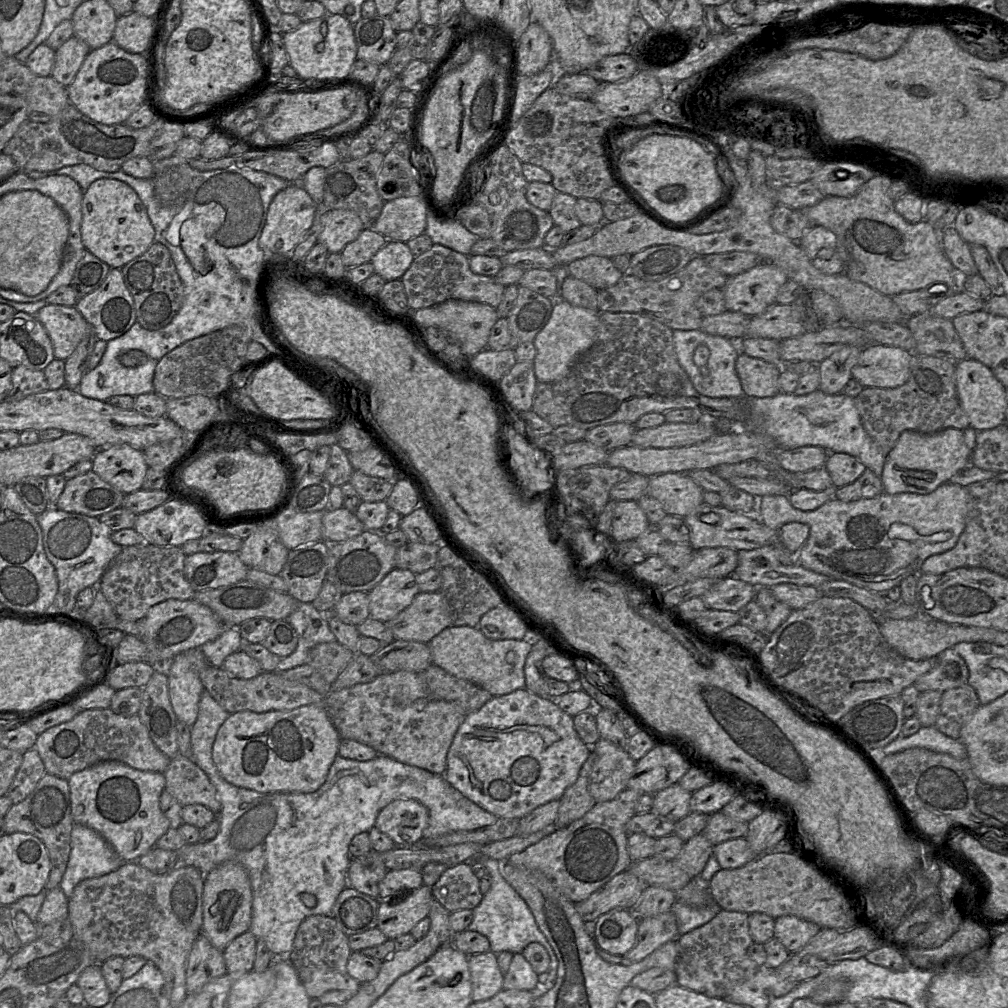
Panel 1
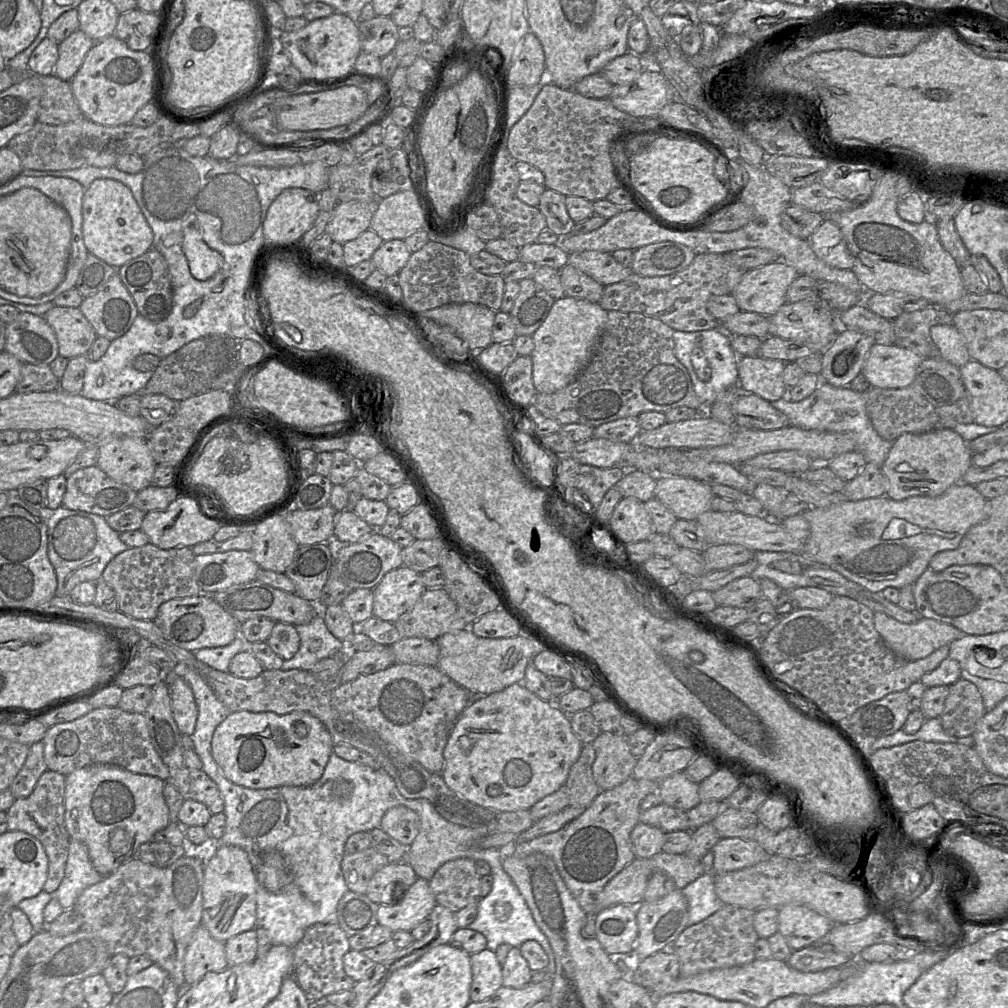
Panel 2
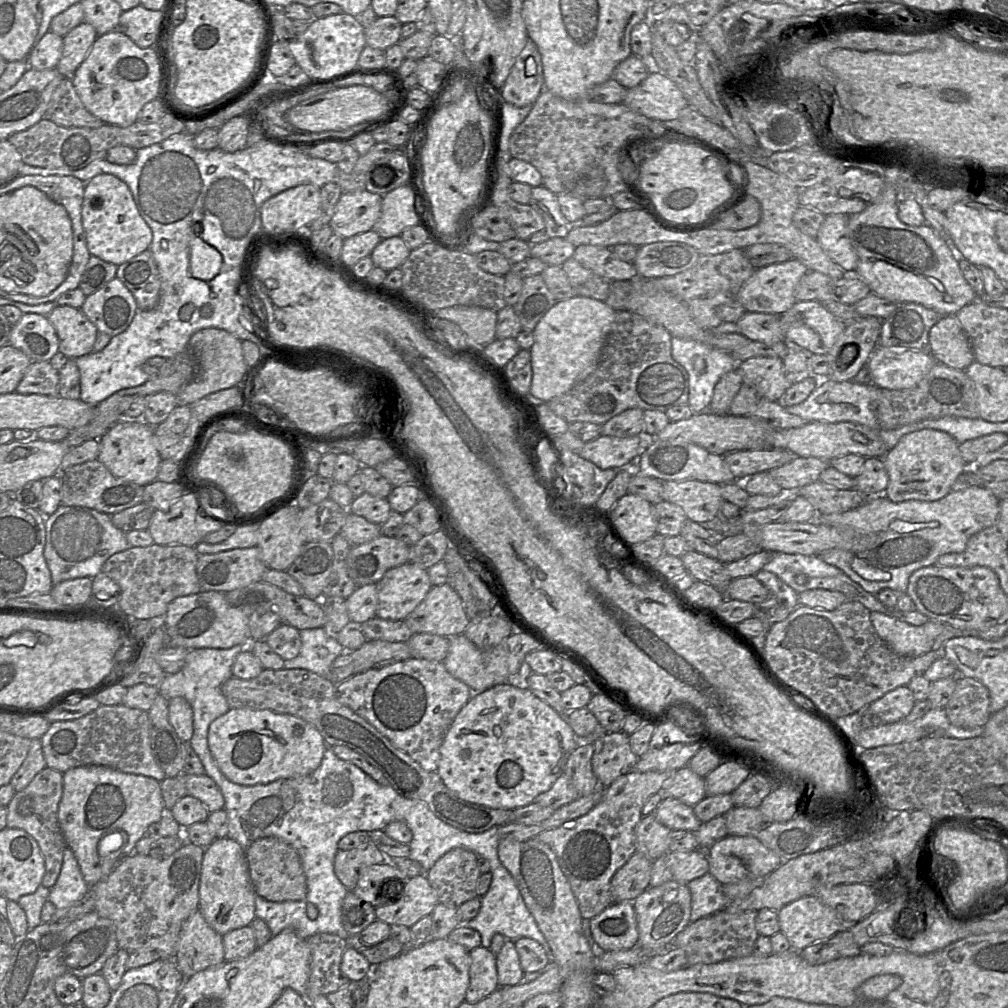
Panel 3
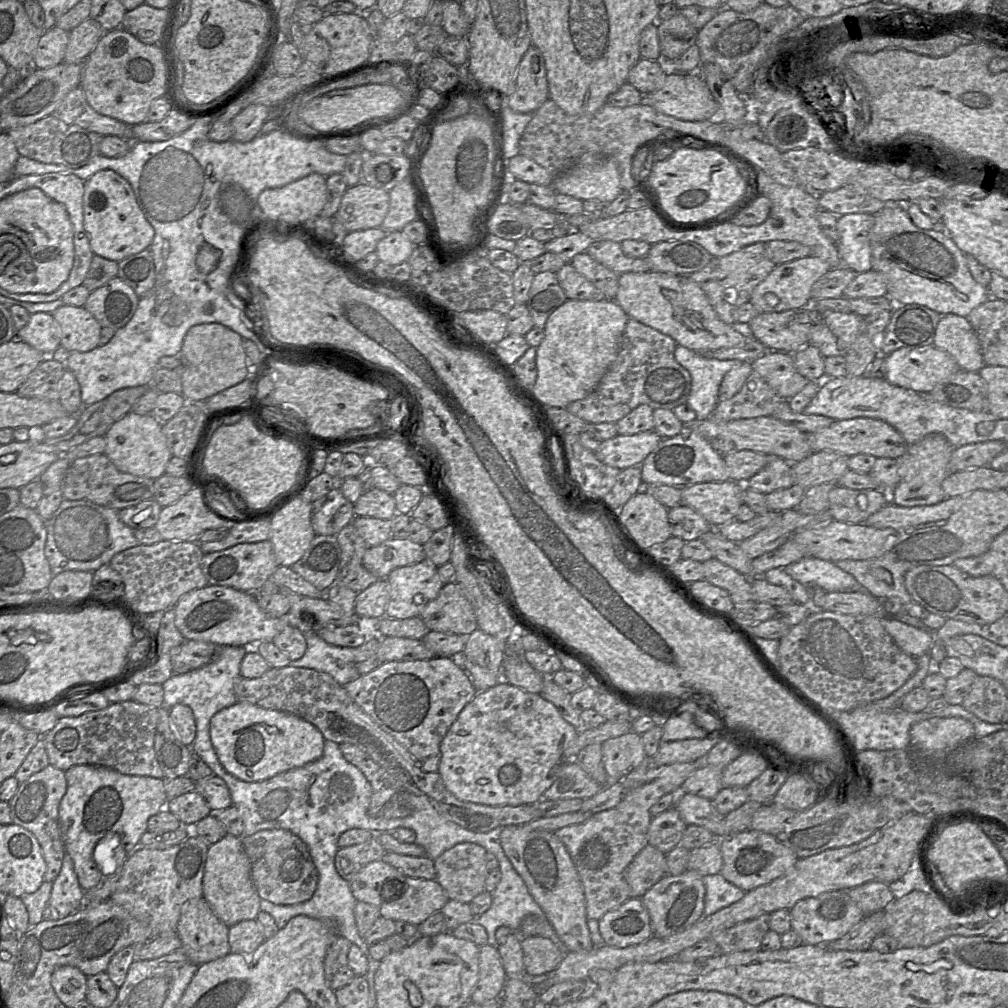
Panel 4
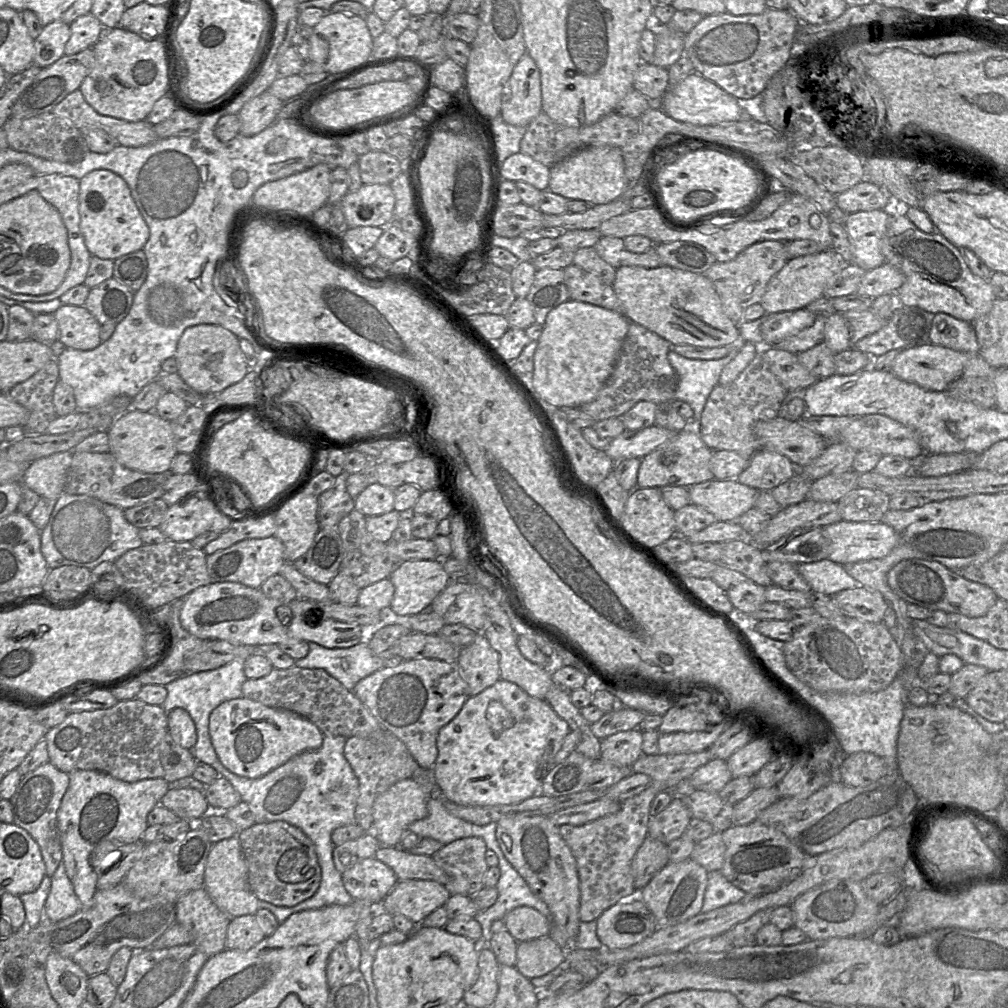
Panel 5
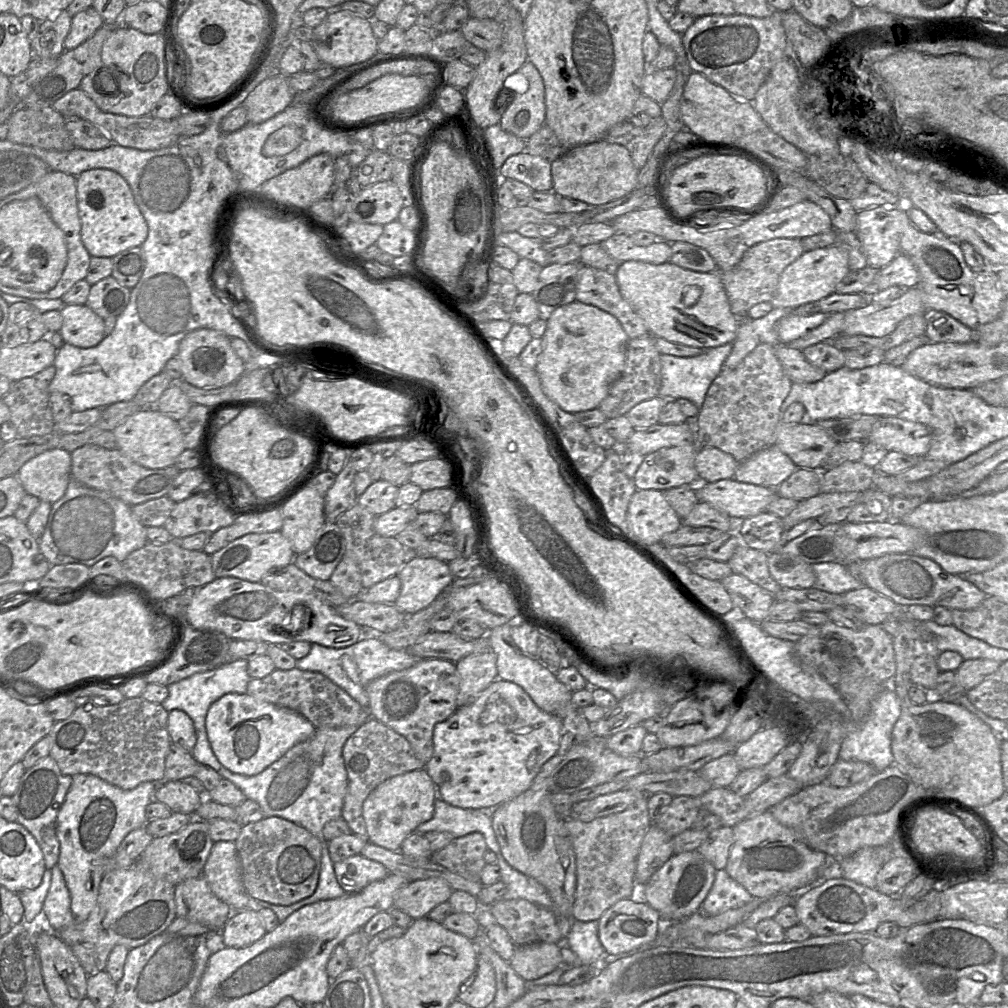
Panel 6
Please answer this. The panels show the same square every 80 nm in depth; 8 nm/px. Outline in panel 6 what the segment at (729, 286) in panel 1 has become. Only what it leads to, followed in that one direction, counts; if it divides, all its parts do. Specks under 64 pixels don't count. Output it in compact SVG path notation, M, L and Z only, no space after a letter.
M837 245L805 251L784 269L770 303L773 308L795 309L800 305L824 299L835 292L837 285L849 271L847 253Z

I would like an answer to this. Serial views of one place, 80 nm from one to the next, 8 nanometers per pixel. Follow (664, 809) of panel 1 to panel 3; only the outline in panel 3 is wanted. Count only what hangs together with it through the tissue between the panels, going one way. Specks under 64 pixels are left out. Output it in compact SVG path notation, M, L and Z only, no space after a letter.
M689 766L671 773L664 781L661 791L663 799L674 798L691 807L707 796L704 777L696 774Z

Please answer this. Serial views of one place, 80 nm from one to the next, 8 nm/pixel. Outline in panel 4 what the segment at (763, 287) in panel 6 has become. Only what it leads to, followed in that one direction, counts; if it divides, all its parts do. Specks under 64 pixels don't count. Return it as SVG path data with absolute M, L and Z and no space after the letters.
M757 242L727 256L713 257L698 272L679 276L688 276L695 281L707 296L718 318L724 323L731 325L735 323L735 311L741 305L750 301L754 288L770 274L775 266L767 257L765 243Z

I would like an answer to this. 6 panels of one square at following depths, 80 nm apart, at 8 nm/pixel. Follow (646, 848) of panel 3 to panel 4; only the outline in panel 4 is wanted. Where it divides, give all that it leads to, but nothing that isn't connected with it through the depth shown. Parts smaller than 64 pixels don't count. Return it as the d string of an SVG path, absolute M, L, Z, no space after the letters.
M672 806L652 818L648 830L648 844L663 853L678 846L687 825Z

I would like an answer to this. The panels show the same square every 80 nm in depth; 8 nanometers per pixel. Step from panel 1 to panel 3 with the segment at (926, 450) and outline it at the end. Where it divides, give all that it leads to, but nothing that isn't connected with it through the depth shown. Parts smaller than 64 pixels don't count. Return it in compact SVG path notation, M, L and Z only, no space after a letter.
M923 429L902 436L897 442L897 444L892 449L888 450L888 452L885 454L885 456L883 457L883 462L889 477L888 485L886 491L884 492L884 495L889 500L896 503L907 500L936 501L942 499L945 496L947 496L951 490L953 490L958 486L958 483L961 480L962 475L968 470L968 468L974 468L974 467L969 467L969 465L963 460L961 453L959 451L958 442L947 432L935 430L935 429Z

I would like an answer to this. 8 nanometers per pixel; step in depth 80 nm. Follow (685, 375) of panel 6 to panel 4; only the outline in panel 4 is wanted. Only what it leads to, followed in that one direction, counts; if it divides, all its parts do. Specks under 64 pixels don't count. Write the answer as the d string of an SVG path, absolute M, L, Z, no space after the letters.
M680 345L675 347L674 358L691 376L687 406L696 413L696 420L709 418L719 401L719 389L724 375L742 361L705 358Z

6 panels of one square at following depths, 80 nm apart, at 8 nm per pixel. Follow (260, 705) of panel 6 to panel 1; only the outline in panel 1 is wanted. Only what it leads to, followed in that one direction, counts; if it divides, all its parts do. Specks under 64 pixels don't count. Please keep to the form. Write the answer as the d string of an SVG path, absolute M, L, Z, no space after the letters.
M323 704L291 711L242 711L230 714L219 728L212 759L221 776L234 786L260 793L312 793L326 781L340 742Z

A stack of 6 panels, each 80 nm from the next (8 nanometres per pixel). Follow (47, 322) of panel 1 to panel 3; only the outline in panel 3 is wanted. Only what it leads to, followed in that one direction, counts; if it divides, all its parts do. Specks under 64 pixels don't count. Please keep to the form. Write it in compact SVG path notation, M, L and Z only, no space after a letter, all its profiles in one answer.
M57 305L47 318L57 334L59 352L69 359L93 352L99 332L80 309Z

